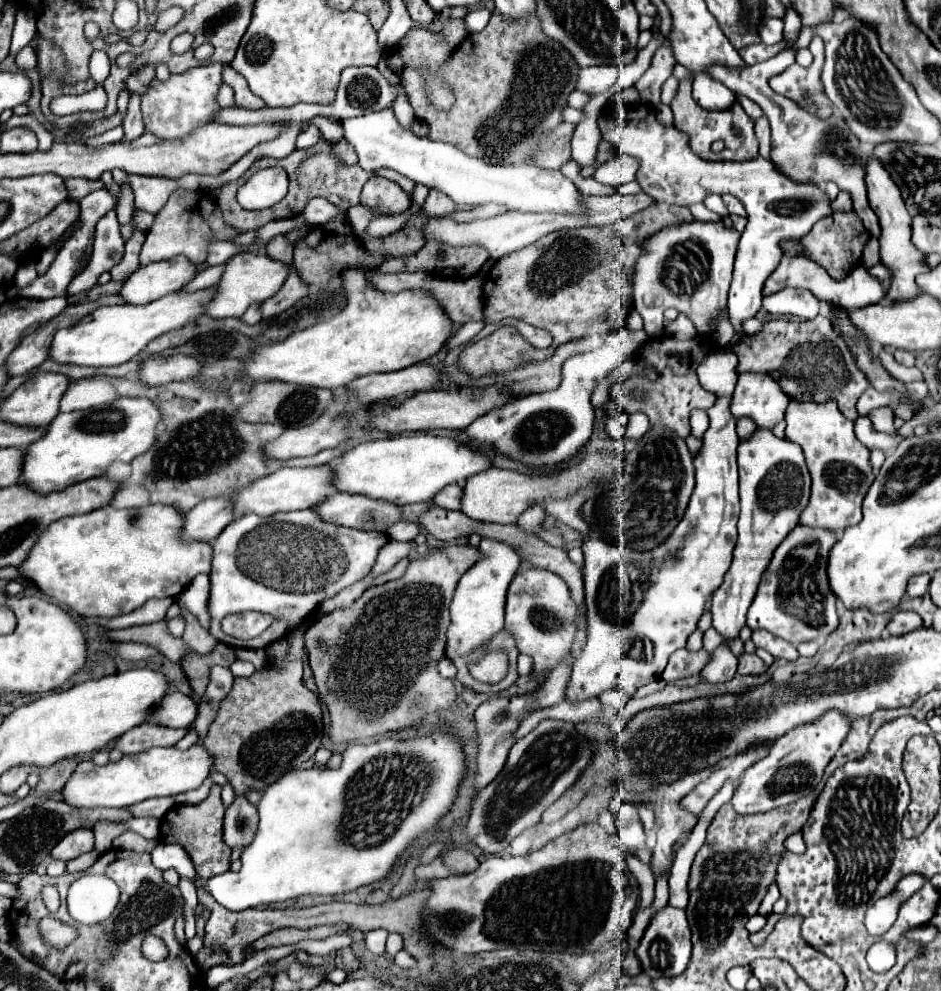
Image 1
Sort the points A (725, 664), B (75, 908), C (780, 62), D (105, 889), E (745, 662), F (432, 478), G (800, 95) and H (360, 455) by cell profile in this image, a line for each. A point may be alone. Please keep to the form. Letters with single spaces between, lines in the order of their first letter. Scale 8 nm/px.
A
B D
C
E
F H
G

